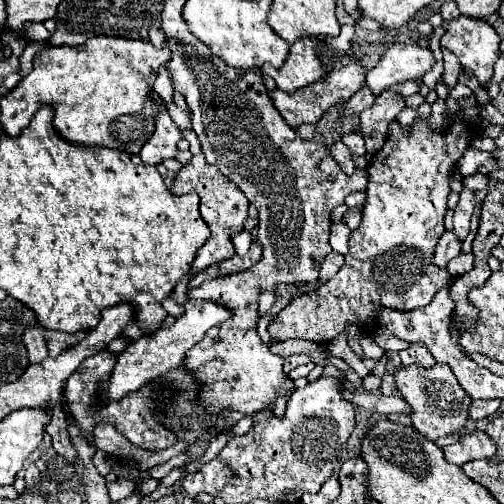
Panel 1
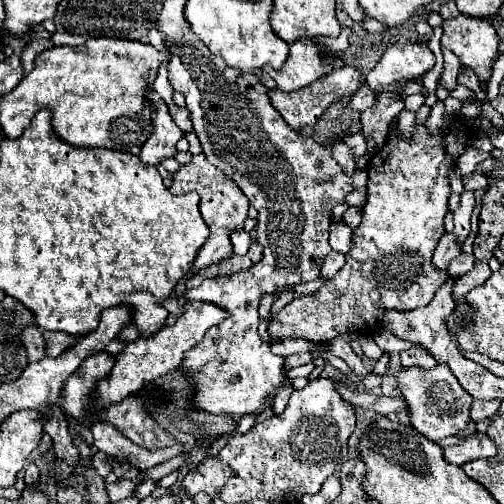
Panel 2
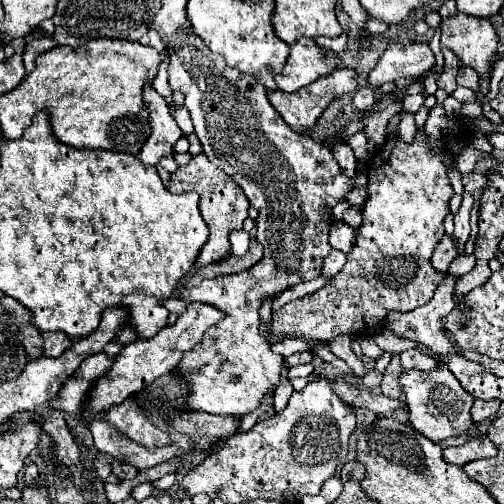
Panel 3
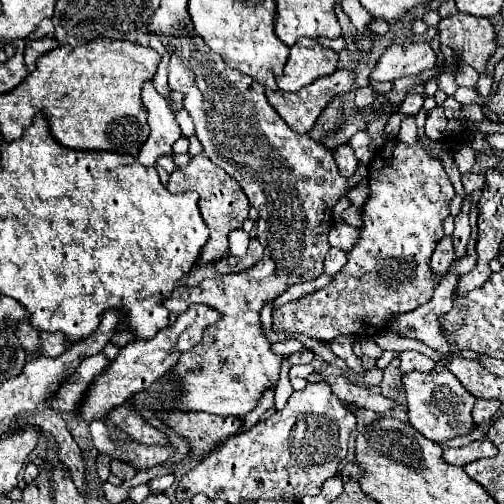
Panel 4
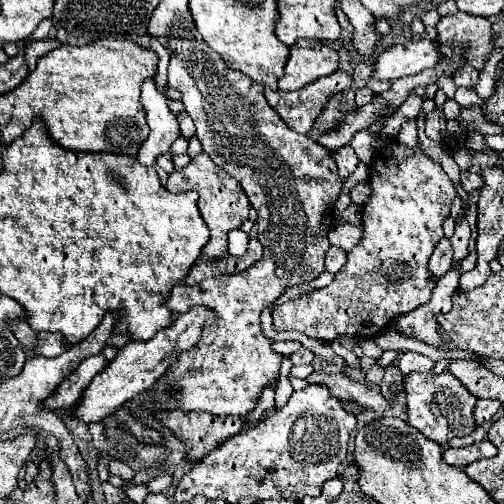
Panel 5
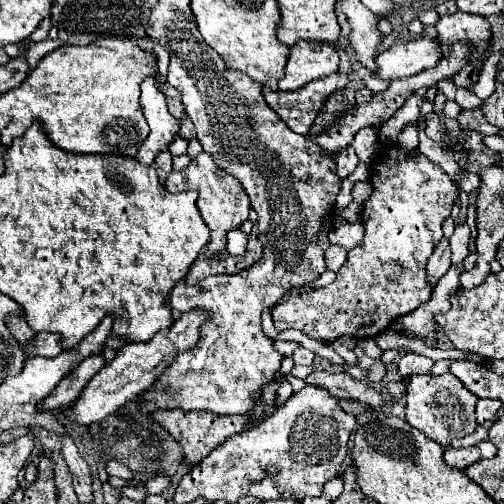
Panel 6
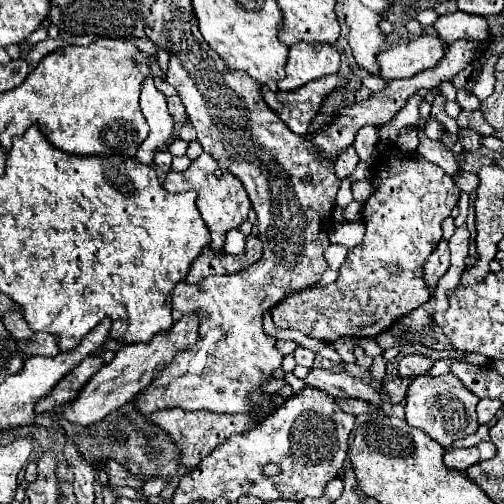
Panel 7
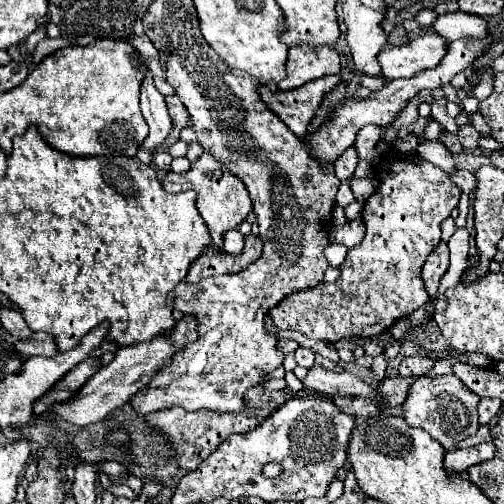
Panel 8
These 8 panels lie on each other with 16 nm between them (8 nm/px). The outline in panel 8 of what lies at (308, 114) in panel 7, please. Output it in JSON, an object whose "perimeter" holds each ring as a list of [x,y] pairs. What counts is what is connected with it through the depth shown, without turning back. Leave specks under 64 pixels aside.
{"perimeter":[[[324,76],[320,80],[312,80],[304,84],[304,88],[294,90],[278,90],[270,92],[266,86],[258,86],[258,94],[262,102],[296,134],[304,136],[306,126],[312,120],[314,112],[320,106],[320,100],[326,92],[330,92],[336,84],[340,84],[338,76]]]}

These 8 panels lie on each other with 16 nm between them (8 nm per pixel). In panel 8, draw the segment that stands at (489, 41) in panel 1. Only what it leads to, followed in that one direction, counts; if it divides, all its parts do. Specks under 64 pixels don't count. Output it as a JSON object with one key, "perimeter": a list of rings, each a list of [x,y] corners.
{"perimeter":[[[460,10],[454,14],[438,16],[432,24],[432,30],[436,30],[436,34],[442,34],[448,42],[454,42],[458,38],[484,38],[488,34],[484,18]]]}

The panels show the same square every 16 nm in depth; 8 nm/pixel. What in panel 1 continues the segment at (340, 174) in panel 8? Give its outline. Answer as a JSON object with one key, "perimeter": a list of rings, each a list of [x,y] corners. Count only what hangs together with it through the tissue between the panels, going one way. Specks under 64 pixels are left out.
{"perimeter":[[[342,142],[332,144],[330,152],[332,152],[332,158],[334,158],[334,160],[340,164],[342,172],[346,172],[346,174],[350,176],[350,174],[354,172],[354,160],[352,160],[352,152],[350,152],[348,148],[344,148],[344,144],[342,144]]]}

